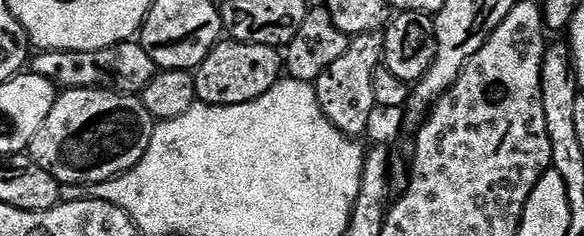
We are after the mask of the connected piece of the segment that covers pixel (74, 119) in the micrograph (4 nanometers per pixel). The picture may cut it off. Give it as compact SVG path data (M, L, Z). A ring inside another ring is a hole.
M65 89L57 96L50 115L46 115L46 123L38 127L38 135L34 135L30 142L30 156L38 167L50 171L52 178L58 182L97 185L125 173L138 163L138 159L142 159L142 155L146 155L153 128L154 119L139 96L116 93L113 89Z

